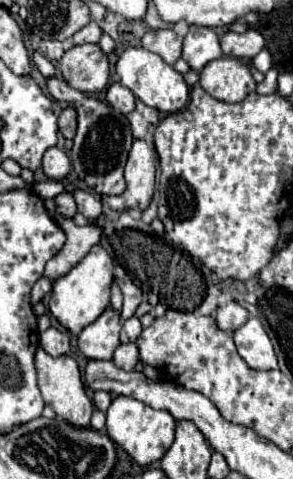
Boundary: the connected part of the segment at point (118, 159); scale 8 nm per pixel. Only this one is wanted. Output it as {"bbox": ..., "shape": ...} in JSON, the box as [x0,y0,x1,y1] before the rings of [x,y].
{"bbox":[47,78,133,196],"shape":[[[53,78],[53,80],[47,80],[47,86],[55,100],[69,102],[77,110],[77,134],[73,138],[75,144],[71,148],[71,162],[77,176],[97,194],[107,194],[107,196],[121,194],[125,190],[123,168],[133,142],[133,134],[127,118],[121,112],[117,112],[115,116],[107,102],[87,96],[83,92],[77,92],[69,84],[65,84],[65,80]]]}

